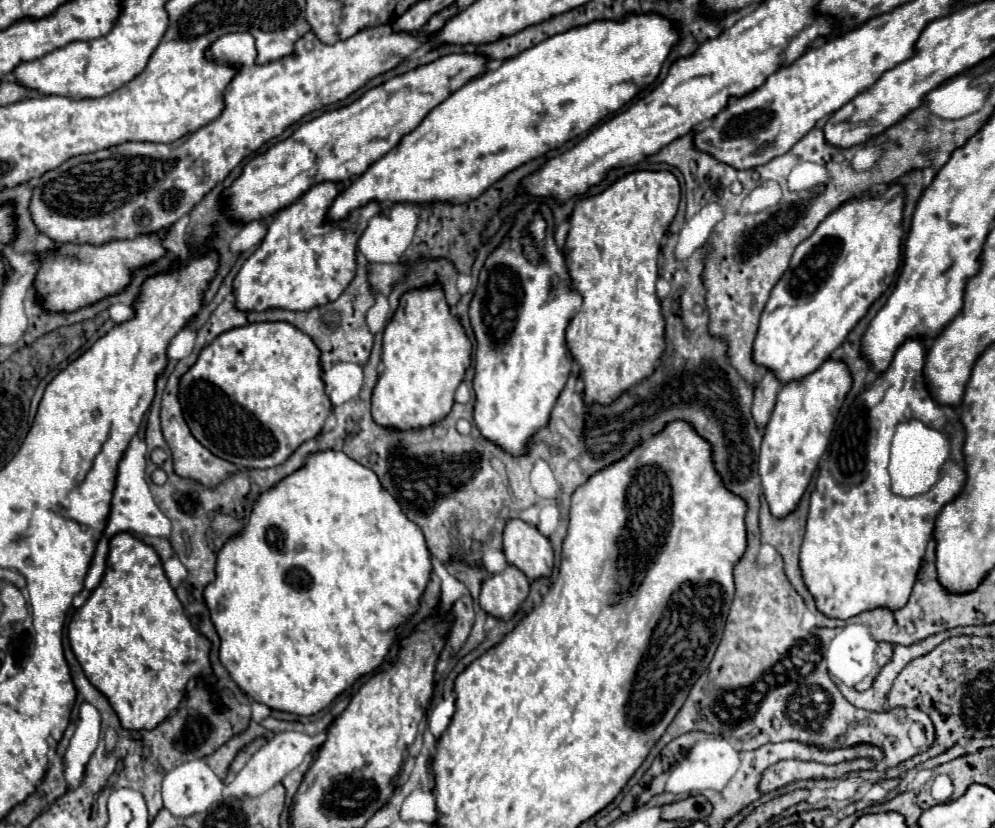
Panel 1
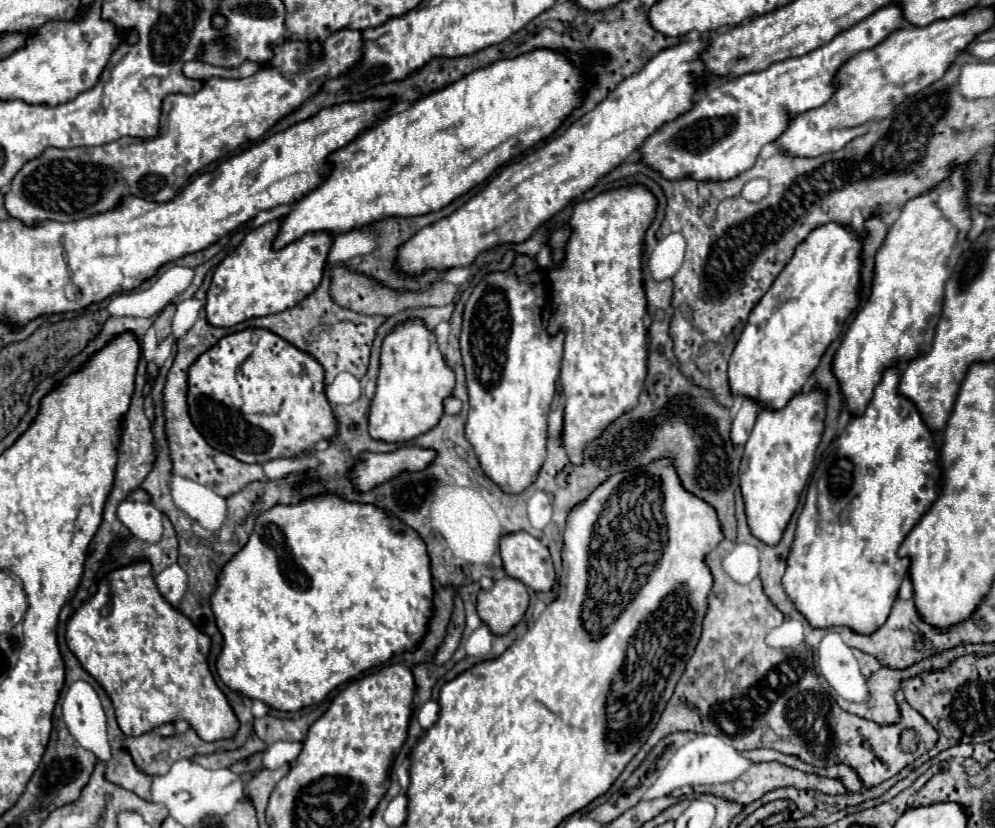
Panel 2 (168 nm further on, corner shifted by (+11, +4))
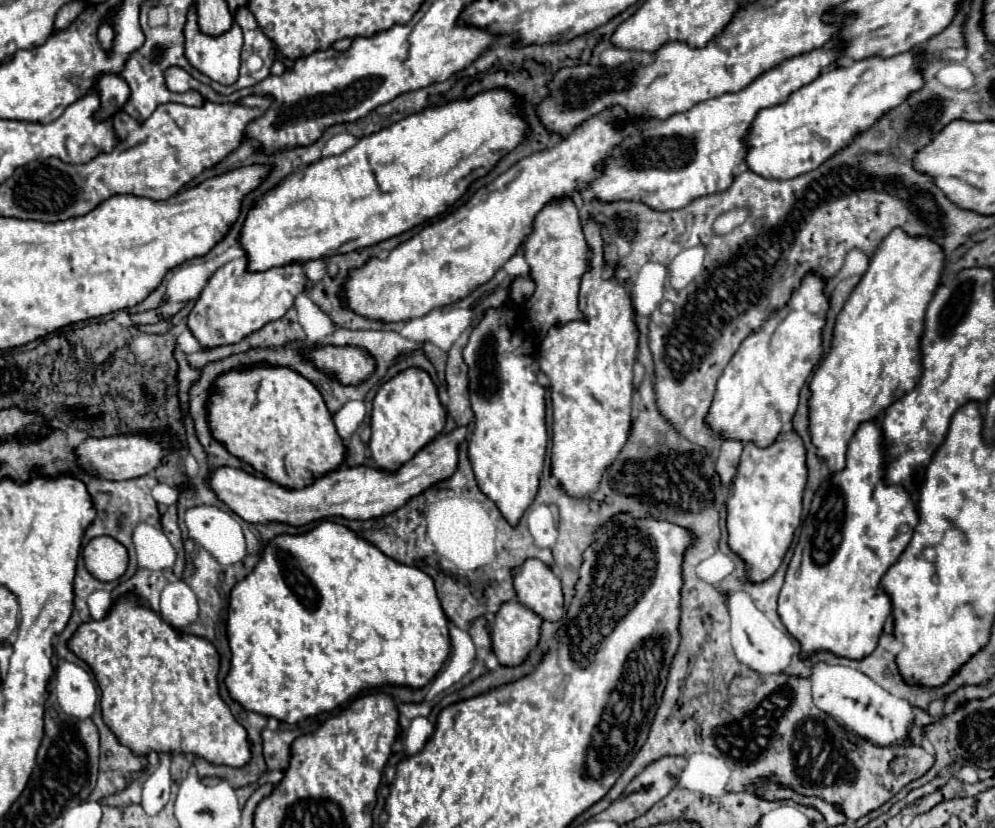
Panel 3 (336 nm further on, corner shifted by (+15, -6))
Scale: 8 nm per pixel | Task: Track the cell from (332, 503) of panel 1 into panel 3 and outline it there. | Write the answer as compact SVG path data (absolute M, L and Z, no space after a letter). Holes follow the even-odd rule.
M329 520L319 522L313 530L303 534L279 534L263 548L263 554L257 566L231 590L229 614L227 614L227 640L231 650L231 666L225 678L225 686L231 698L241 706L245 706L247 710L253 710L263 716L273 716L279 722L287 722L287 724L297 724L309 716L329 712L349 702L357 694L383 684L405 684L411 688L421 688L439 672L439 668L447 660L449 646L451 646L447 616L439 604L431 576L417 566L395 562L393 558L381 554L377 546L369 546L369 542L365 542L363 538L357 538L357 534L353 534L353 530L349 530L347 526L341 526Z

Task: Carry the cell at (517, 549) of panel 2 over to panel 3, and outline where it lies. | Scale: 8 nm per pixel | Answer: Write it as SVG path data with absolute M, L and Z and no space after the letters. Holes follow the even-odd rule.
M527 558L511 570L513 588L521 604L545 620L561 620L565 614L561 582L555 572L537 558Z

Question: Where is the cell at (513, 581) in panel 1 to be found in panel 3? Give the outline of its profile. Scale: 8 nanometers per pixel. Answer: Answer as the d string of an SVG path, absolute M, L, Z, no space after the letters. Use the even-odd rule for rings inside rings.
M503 602L487 624L493 654L505 666L519 664L537 644L541 618L519 602Z

